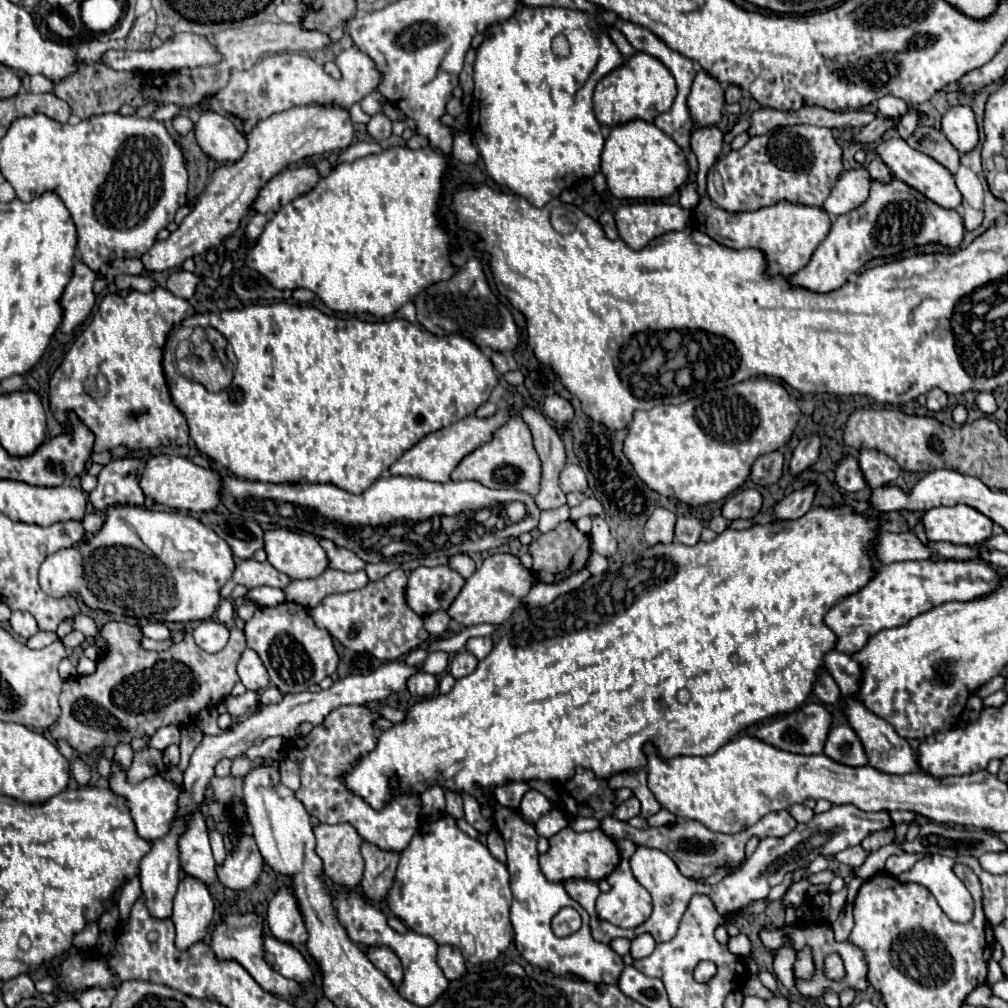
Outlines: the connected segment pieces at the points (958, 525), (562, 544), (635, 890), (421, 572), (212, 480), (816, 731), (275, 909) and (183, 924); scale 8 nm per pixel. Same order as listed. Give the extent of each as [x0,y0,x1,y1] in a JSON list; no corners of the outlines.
[[921,504,993,546],[529,520,591,584],[597,858,651,928],[407,566,465,614],[139,456,221,512],[755,702,829,754],[267,888,307,944],[173,876,215,950]]

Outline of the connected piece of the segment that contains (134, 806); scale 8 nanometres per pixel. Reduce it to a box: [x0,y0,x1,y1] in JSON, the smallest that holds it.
[103,748,181,840]

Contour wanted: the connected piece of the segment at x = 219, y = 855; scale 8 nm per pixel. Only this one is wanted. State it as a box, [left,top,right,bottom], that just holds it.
[207,816,225,866]

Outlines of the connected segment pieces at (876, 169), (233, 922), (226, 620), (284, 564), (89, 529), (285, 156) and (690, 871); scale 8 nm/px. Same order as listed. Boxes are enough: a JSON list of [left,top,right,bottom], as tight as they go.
[[867,158,891,184],[211,914,301,996],[216,599,236,625],[265,530,329,580],[83,512,103,534],[141,106,353,272],[601,810,795,878]]

